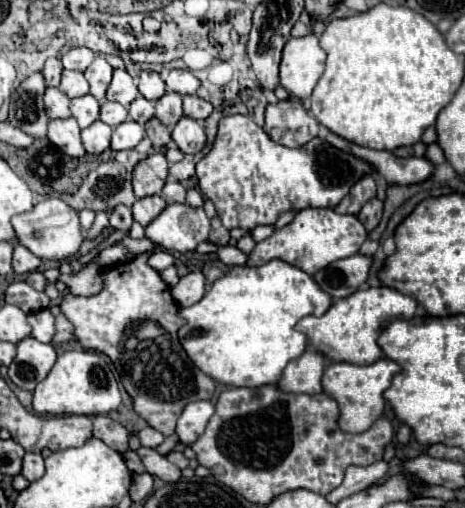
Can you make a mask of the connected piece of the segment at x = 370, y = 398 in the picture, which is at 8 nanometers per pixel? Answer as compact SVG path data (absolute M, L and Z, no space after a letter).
M380 358L374 364L368 366L356 366L356 364L348 364L348 362L334 362L328 364L324 374L322 374L322 390L326 396L330 396L332 400L336 400L338 408L340 408L340 416L338 416L338 426L342 432L350 432L350 434L358 434L364 432L366 428L370 428L374 424L374 420L378 420L384 412L384 390L392 384L394 374L398 374L400 368L396 362L388 360L388 358Z

